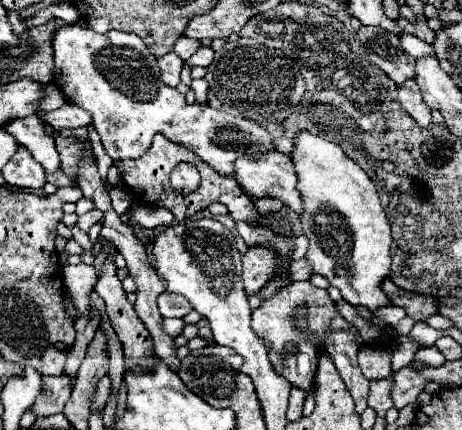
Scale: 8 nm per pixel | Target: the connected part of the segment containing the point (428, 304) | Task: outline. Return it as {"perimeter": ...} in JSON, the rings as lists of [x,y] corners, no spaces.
{"perimeter":[[[386,279],[382,283],[382,291],[386,293],[386,297],[392,301],[392,305],[404,307],[406,315],[414,321],[424,321],[430,315],[434,315],[434,297],[430,295],[420,295],[420,293],[410,293],[404,291],[400,287],[396,287],[390,279]]]}

